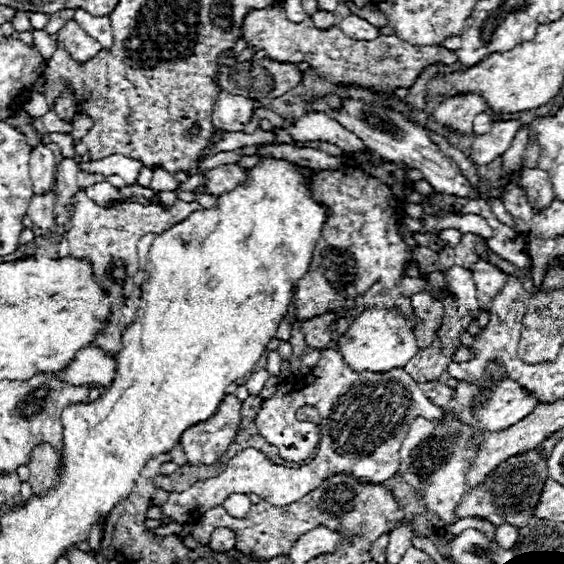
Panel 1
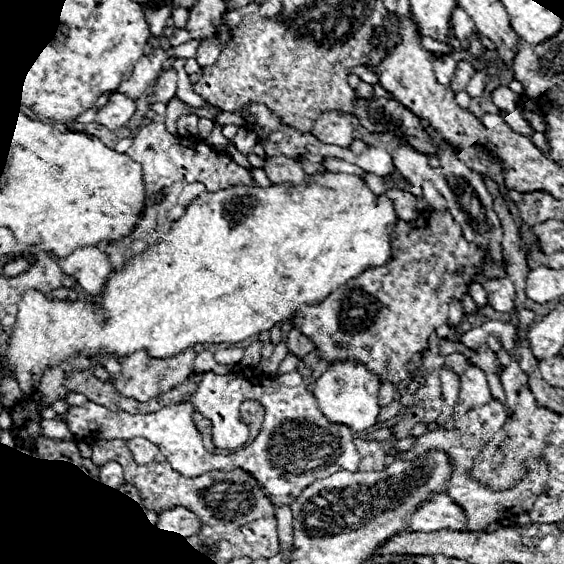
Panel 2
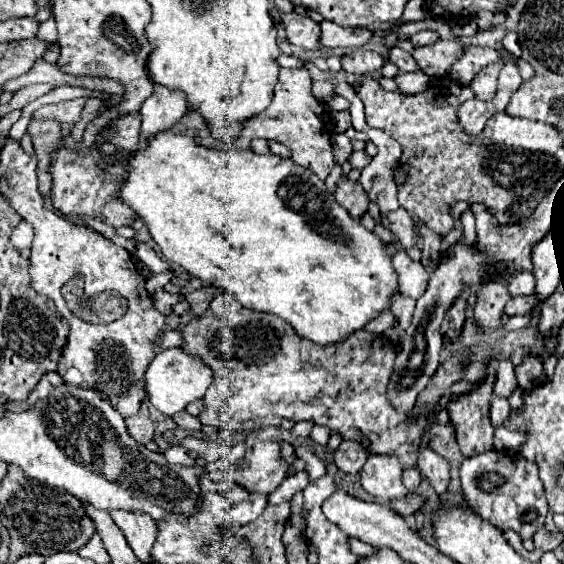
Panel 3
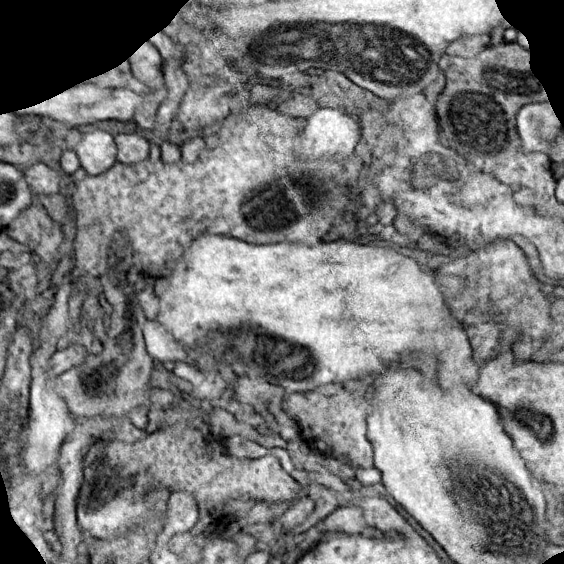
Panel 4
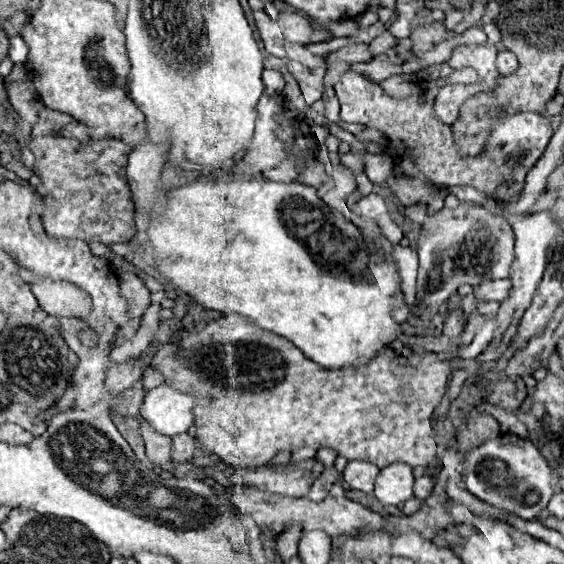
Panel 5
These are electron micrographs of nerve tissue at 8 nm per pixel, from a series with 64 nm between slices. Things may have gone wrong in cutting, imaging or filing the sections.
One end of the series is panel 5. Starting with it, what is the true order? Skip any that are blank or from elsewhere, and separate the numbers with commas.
5, 4, 3, 2, 1

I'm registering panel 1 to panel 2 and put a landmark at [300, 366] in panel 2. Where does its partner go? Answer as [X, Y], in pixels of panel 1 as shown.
[323, 350]

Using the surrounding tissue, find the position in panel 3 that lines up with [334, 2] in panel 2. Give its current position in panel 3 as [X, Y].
[519, 157]

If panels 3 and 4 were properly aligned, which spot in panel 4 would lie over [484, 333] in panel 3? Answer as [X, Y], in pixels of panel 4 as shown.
[71, 325]

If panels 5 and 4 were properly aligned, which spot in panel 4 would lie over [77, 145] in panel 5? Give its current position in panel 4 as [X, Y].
[522, 337]

